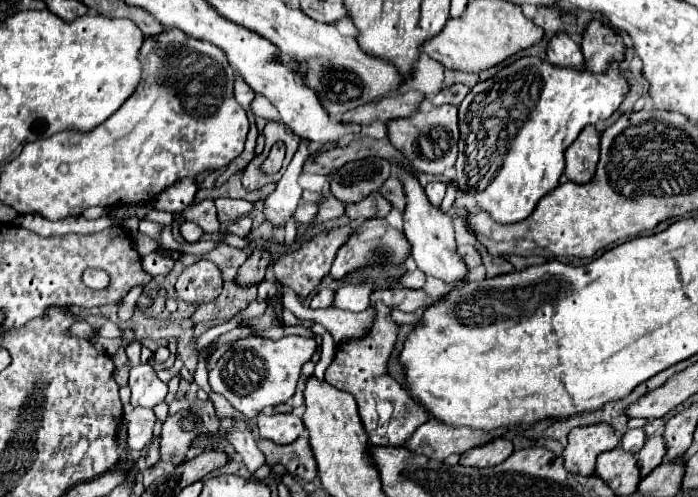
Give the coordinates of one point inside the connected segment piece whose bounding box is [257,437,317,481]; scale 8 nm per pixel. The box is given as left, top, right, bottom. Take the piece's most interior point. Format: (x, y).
(296, 457)

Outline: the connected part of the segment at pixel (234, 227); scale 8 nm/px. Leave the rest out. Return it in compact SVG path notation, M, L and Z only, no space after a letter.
M241 217L241 219L237 219L235 223L229 225L229 231L235 233L235 235L243 235L243 237L247 237L249 231L251 231L251 217Z

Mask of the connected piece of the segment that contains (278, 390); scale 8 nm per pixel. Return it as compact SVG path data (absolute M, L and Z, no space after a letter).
M247 337L231 345L217 365L209 371L209 385L215 393L223 395L237 411L253 419L261 409L285 403L293 397L299 373L303 363L307 363L317 349L315 339L305 337L283 337L283 339L263 339L263 337Z

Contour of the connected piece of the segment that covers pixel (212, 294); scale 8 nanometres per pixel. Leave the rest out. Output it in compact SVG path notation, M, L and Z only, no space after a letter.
M203 259L191 267L185 267L185 271L177 279L175 291L181 301L193 303L193 305L203 305L203 303L215 301L221 293L222 287L223 279L221 279L217 265Z

